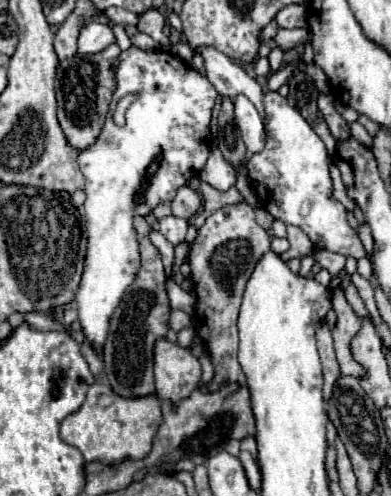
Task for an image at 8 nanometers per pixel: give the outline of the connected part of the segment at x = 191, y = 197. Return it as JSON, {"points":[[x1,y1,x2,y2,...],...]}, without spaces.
{"points":[[182,186,176,198,172,200,172,214,190,220,200,210,200,206,202,206,202,196,196,190]]}

